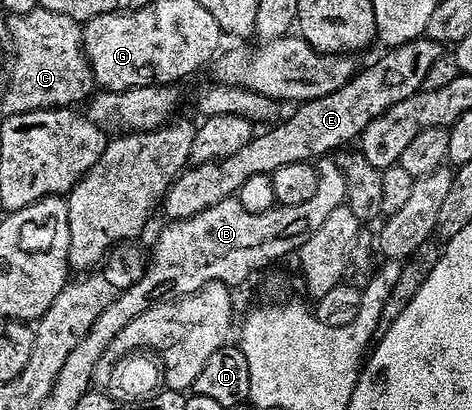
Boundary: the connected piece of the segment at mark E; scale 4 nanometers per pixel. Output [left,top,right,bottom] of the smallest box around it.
[161,37,440,220]

